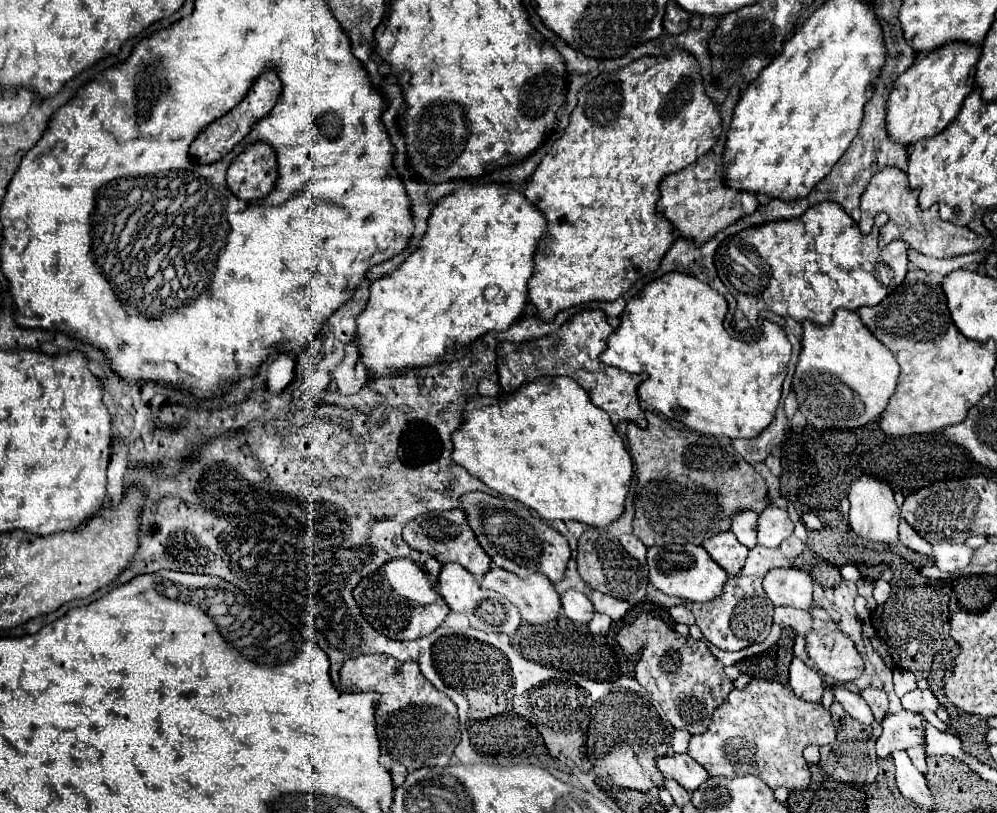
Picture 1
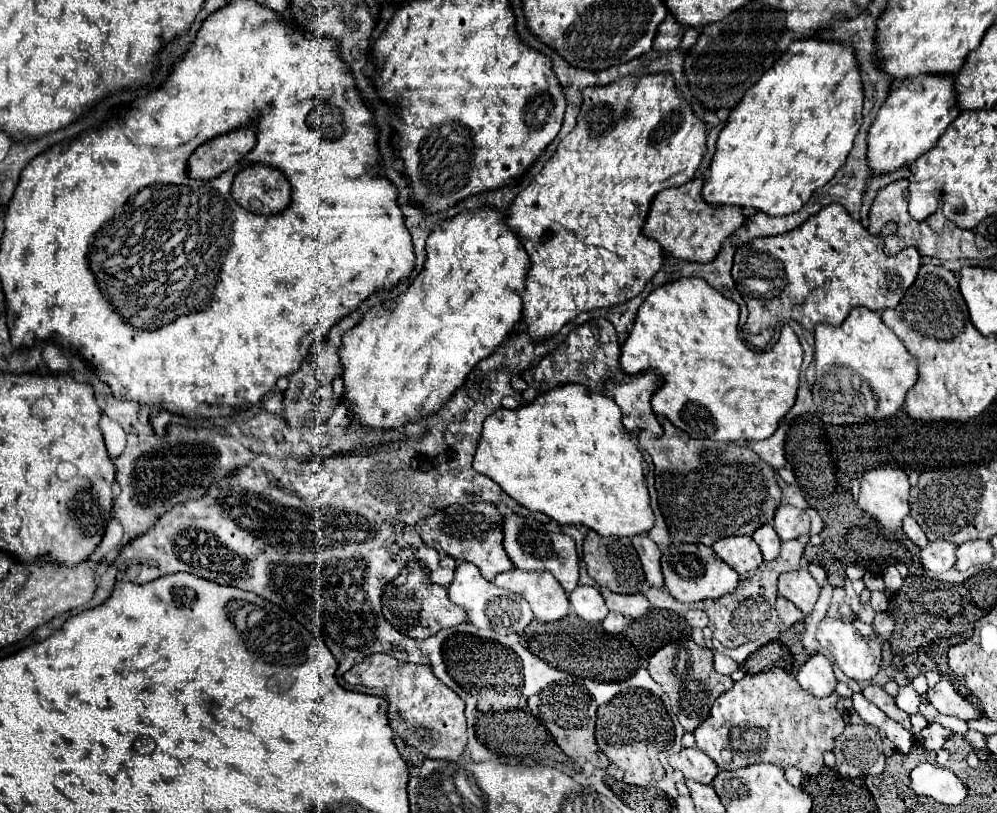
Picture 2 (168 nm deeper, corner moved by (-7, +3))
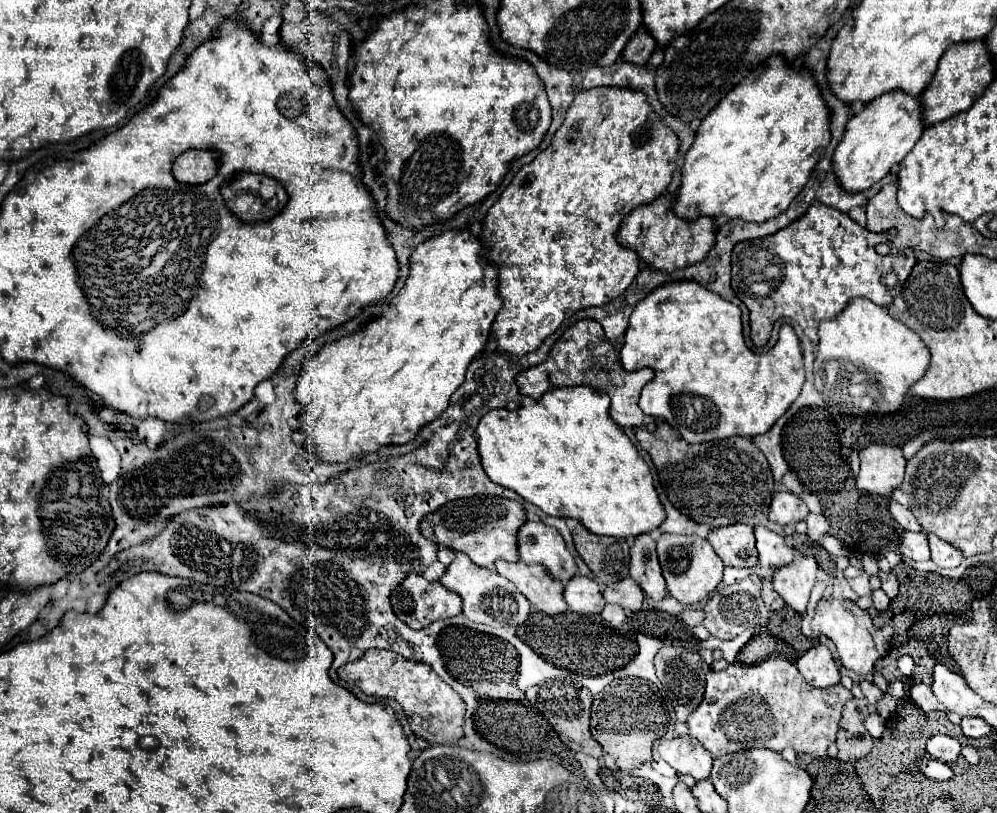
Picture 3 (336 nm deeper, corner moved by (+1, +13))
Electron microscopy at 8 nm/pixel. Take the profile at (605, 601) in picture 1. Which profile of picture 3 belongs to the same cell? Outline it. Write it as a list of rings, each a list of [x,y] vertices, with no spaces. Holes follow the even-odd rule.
[[[626,577],[626,579],[606,587],[604,599],[606,599],[606,603],[620,605],[626,611],[640,611],[642,601],[644,601],[644,591],[640,589],[640,585],[632,577]]]

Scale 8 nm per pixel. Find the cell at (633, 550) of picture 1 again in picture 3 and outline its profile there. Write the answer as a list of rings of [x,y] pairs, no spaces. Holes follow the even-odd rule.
[[[648,533],[638,535],[630,547],[630,577],[648,597],[662,599],[666,595],[666,581],[656,557],[656,541]]]

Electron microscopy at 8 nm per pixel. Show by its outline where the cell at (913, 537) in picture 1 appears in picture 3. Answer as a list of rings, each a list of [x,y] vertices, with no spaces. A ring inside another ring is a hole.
[[[890,501],[890,513],[892,513],[892,517],[894,517],[906,531],[920,531],[920,525],[918,525],[916,517],[914,517],[906,507],[902,507],[900,503]]]

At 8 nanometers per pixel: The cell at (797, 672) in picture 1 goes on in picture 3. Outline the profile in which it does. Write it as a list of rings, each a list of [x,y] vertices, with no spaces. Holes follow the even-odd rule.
[[[816,645],[810,651],[806,651],[798,663],[796,663],[800,675],[804,675],[804,679],[814,685],[814,687],[832,687],[840,681],[840,673],[838,667],[830,655],[830,649],[826,645]]]

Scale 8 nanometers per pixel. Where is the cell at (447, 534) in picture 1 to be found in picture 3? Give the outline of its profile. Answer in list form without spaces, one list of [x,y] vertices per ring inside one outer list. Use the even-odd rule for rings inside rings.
[[[476,495],[470,499],[456,499],[434,513],[428,513],[420,521],[420,533],[452,551],[466,553],[476,565],[492,569],[494,561],[518,561],[516,551],[516,531],[526,521],[522,503],[498,497],[498,495]]]

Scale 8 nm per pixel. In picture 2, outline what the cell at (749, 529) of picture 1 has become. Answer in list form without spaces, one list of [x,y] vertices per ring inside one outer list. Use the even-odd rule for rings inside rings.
[[[762,525],[760,529],[756,529],[756,533],[752,535],[752,539],[758,543],[764,561],[774,561],[780,553],[780,539],[776,535],[776,531],[770,525]]]

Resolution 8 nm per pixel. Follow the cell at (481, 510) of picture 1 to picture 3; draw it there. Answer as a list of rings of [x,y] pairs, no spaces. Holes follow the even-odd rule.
[[[526,521],[518,529],[518,553],[520,561],[544,565],[562,583],[576,575],[574,557],[568,553],[562,535],[540,521]]]

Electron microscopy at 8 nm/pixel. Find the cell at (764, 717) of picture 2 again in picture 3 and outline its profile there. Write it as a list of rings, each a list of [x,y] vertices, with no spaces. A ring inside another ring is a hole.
[[[770,657],[754,665],[732,663],[724,671],[710,671],[706,675],[706,693],[698,709],[688,715],[688,731],[712,753],[712,757],[722,757],[752,747],[758,749],[764,747],[772,751],[782,751],[784,747],[792,747],[796,753],[824,757],[826,749],[836,739],[840,713],[848,699],[852,699],[852,693],[842,685],[834,685],[826,689],[812,687],[800,677],[796,665],[786,661],[784,657]]]

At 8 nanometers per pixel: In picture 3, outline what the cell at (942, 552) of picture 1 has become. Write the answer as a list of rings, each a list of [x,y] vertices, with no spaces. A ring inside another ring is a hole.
[[[906,531],[902,537],[902,555],[910,557],[914,561],[928,561],[930,559],[930,547],[928,547],[928,535],[924,531],[910,533]]]

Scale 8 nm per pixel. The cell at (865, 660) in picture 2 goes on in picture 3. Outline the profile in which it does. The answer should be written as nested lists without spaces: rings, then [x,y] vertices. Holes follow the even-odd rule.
[[[820,599],[814,611],[814,619],[810,623],[812,631],[826,635],[838,651],[842,667],[858,673],[872,673],[874,663],[884,657],[890,649],[890,631],[880,631],[874,627],[870,615],[862,609],[858,609],[852,601],[840,601],[840,599]]]

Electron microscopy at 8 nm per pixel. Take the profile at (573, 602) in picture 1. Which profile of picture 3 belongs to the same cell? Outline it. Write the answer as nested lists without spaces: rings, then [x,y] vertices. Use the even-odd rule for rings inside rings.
[[[572,577],[564,587],[564,599],[570,611],[580,615],[600,613],[606,605],[598,583],[588,577]]]

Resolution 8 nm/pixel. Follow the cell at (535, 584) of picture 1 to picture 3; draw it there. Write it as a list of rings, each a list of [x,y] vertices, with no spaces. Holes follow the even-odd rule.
[[[500,559],[496,561],[496,571],[502,577],[510,579],[536,611],[542,611],[546,615],[558,615],[568,609],[562,597],[564,585],[558,579],[554,579],[546,571],[546,567],[526,565],[522,561],[508,563]]]

